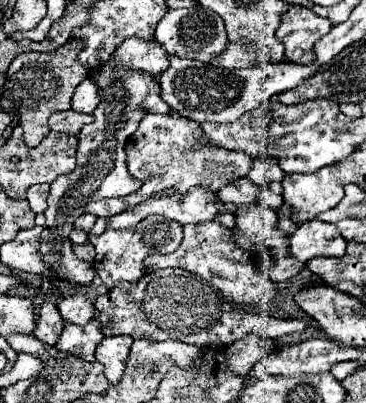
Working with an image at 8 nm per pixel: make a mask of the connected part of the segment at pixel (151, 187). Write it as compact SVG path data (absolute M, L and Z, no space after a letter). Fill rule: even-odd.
M177 113L147 115L139 123L139 129L129 137L125 153L127 153L127 169L131 177L143 181L141 189L137 189L127 197L93 201L85 207L87 213L93 213L97 217L110 217L135 207L137 203L157 193L165 193L167 189L173 189L175 193L187 193L191 187L201 185L211 191L217 191L225 187L229 181L245 177L253 163L253 159L247 153L229 153L227 149L201 145L199 123L185 121L183 117L177 117ZM147 177L155 177L155 179L147 179Z

